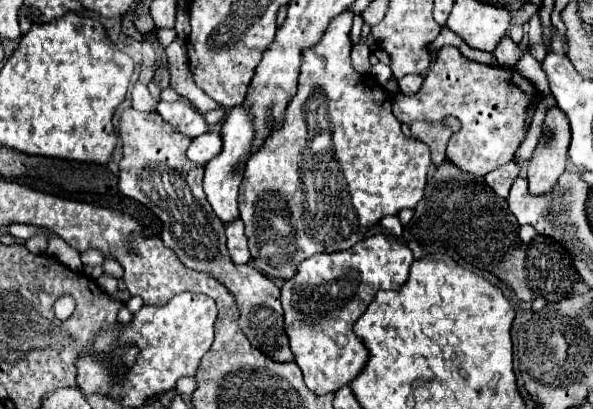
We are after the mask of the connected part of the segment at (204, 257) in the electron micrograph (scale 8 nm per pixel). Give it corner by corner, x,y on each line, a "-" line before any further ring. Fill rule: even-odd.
126,109
120,117
120,137
122,137
122,151
124,157
120,161
120,191
130,197
140,201
142,205
146,205
152,213
156,213
156,217
162,221
162,241
166,247
170,247
178,259
198,271
198,273
206,273
210,277
214,277
216,281
220,281
234,297
238,311
240,311
240,319
238,325
242,329
242,333
250,339
250,343
254,347
258,347
262,353
270,355
274,361
292,361
292,351
288,347
288,339
282,327
282,307
280,307
280,289
268,279
264,277
260,271
256,271
250,265
236,265
226,249
226,235
224,235
224,225
222,221
214,215
204,191
202,191
202,175
204,175
204,167
198,167
194,163
190,163
186,159
186,149
190,145
190,139
184,137
182,133
178,133
176,129
172,129
158,111
150,111
150,113
142,113
136,109

